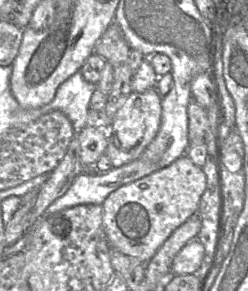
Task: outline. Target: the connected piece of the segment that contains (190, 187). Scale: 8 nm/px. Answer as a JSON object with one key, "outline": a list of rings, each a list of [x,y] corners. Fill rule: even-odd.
{"outline":[[[184,154],[169,166],[120,187],[102,204],[103,226],[111,247],[147,264],[172,233],[198,212],[206,186],[203,169]]]}

